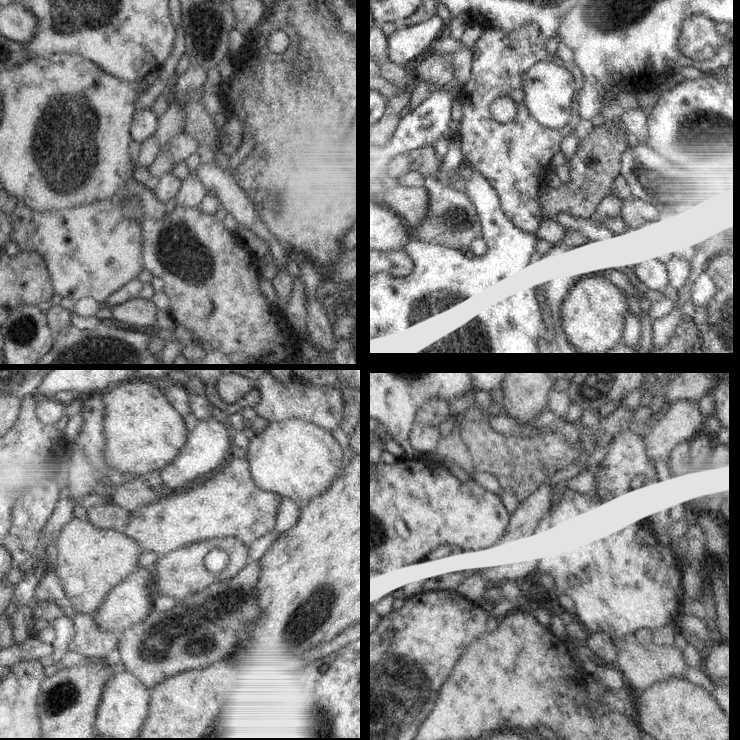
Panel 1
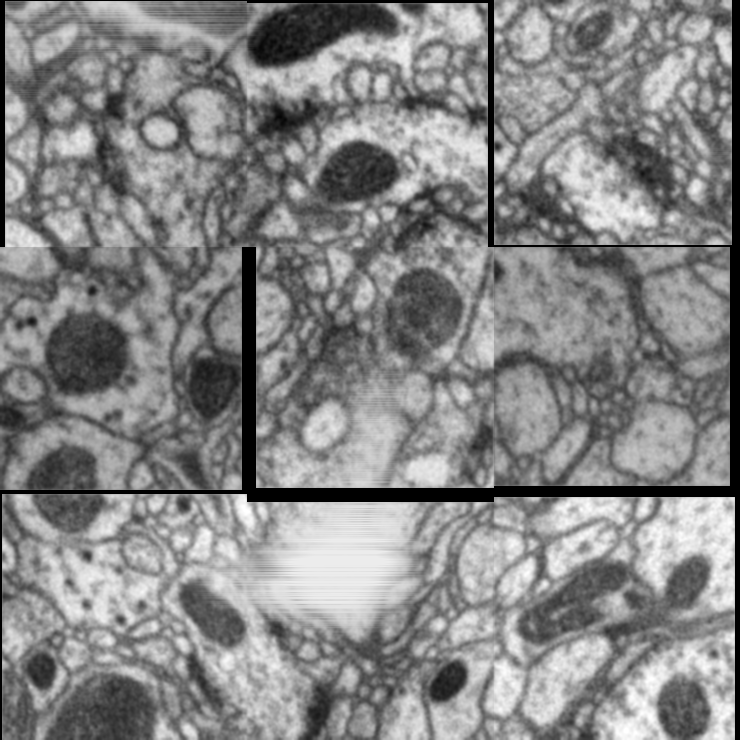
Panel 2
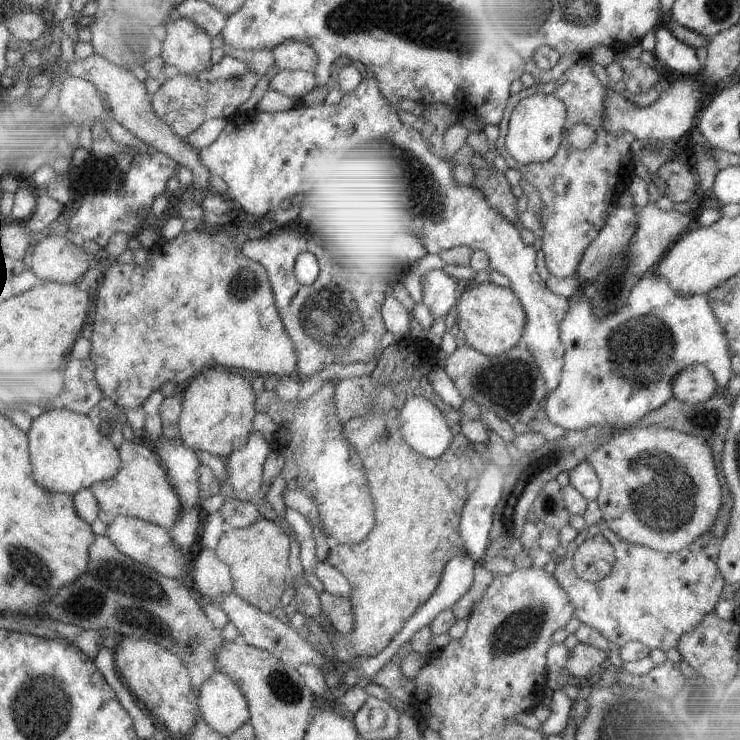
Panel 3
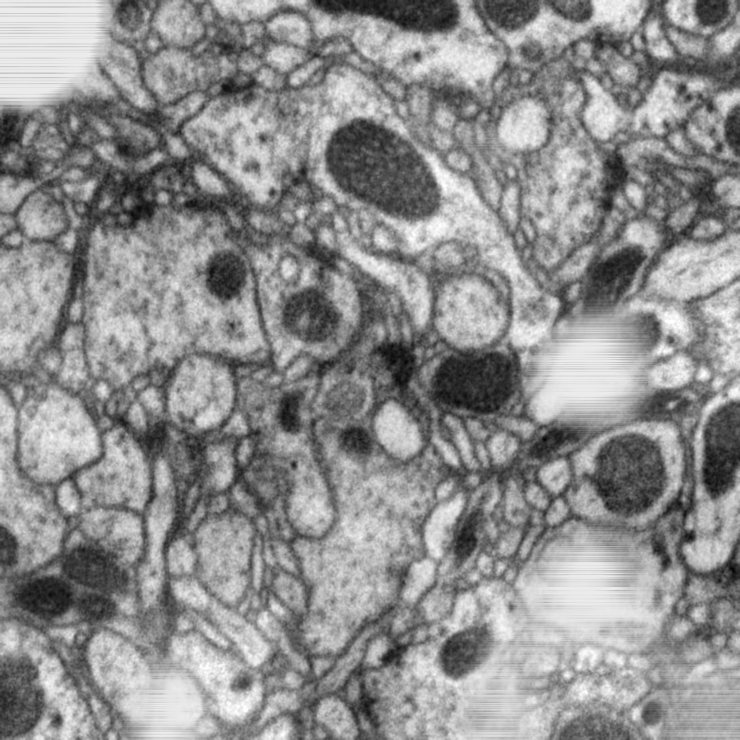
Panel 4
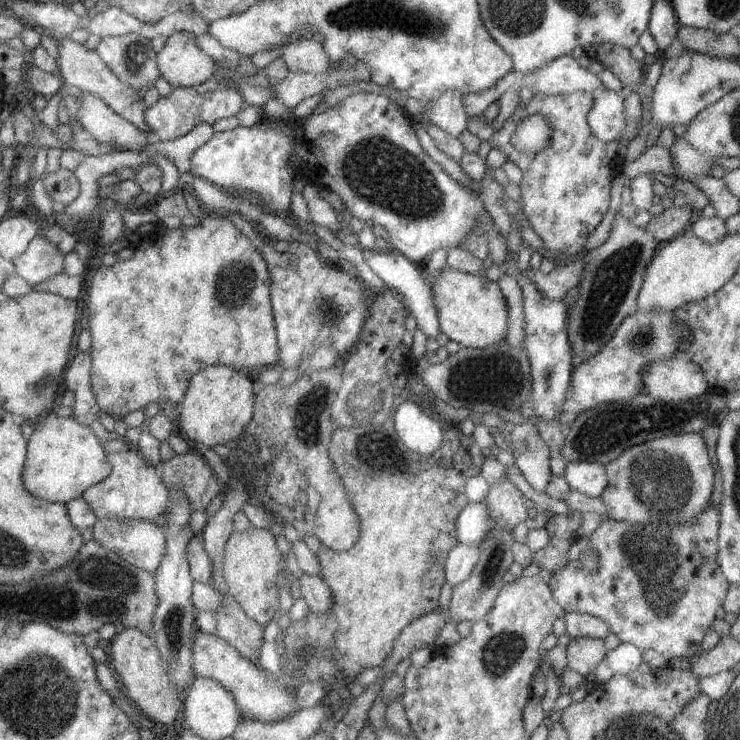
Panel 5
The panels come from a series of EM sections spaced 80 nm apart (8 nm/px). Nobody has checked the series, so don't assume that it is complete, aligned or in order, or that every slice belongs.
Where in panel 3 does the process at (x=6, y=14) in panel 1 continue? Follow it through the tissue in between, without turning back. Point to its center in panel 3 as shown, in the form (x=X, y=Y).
(x=695, y=384)

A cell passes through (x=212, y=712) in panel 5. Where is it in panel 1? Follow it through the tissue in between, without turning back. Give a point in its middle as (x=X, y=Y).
(x=125, y=705)

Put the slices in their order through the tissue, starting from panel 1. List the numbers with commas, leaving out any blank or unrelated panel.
1, 2, 3, 4, 5

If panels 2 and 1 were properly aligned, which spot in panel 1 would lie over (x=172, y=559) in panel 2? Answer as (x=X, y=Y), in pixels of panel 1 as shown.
(x=161, y=211)

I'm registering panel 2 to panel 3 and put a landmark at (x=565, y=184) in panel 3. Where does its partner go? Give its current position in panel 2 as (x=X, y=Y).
(x=184, y=182)

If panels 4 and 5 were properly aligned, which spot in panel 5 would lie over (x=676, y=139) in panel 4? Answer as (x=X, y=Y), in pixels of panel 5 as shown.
(x=684, y=136)

